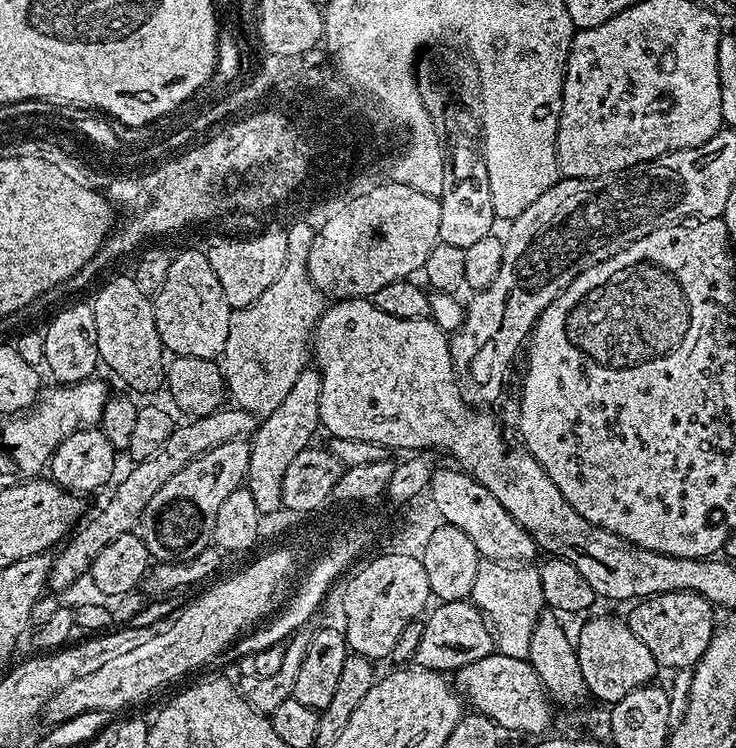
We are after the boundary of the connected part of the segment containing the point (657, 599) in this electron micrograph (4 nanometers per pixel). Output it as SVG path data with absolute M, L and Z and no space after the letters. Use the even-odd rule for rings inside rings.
M691 590L664 592L660 596L650 596L643 601L640 608L640 628L638 635L652 650L652 655L661 665L668 668L695 669L696 663L706 654L712 641L714 626L706 620L654 620L654 613L668 614L670 612L699 612L708 616L714 612L714 606L705 596Z

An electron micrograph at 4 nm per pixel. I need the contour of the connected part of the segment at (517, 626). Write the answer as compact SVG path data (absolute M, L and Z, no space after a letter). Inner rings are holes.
M485 559L476 569L475 587L480 587L478 607L490 621L498 644L505 652L527 653L536 624L542 619L546 591L540 581L541 569L531 568L528 562L505 562ZM500 635L500 636L499 636Z

